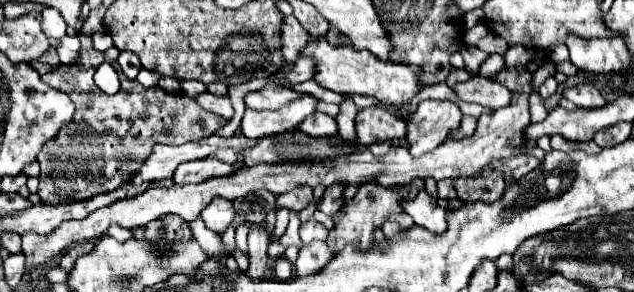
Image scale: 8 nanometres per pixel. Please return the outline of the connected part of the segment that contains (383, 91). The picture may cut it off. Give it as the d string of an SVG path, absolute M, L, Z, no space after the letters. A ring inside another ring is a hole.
M324 37L310 41L302 53L308 53L316 59L316 81L324 89L336 91L336 93L356 93L366 97L376 97L378 101L392 105L400 109L404 103L408 103L420 89L422 89L422 69L406 63L392 63L392 61L380 61L368 51L354 49L352 45L346 47L334 47Z

